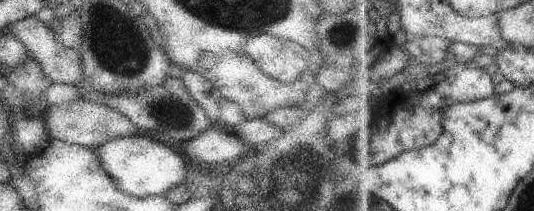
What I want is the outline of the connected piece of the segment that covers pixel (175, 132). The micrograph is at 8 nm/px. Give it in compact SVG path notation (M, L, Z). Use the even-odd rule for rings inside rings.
M168 75L162 83L144 88L134 95L102 93L105 95L103 103L117 112L122 112L140 132L148 134L156 128L160 133L166 133L167 136L183 142L210 127L205 111L188 95L180 78Z

